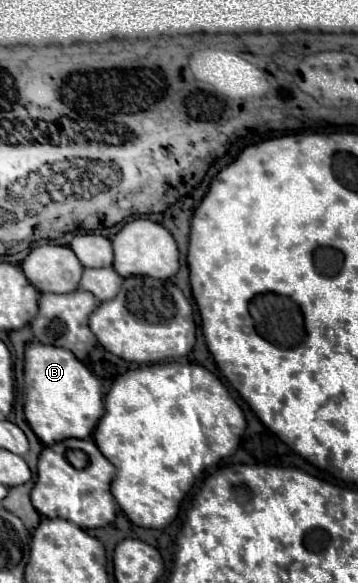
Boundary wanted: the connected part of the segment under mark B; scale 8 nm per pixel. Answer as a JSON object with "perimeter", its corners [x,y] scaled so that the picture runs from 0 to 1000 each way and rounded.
{"perimeter":[[[81,588],[70,599],[67,654],[70,719],[120,763],[148,763],[198,750],[254,750],[265,726],[291,708],[282,652],[209,616],[198,602]]]}

